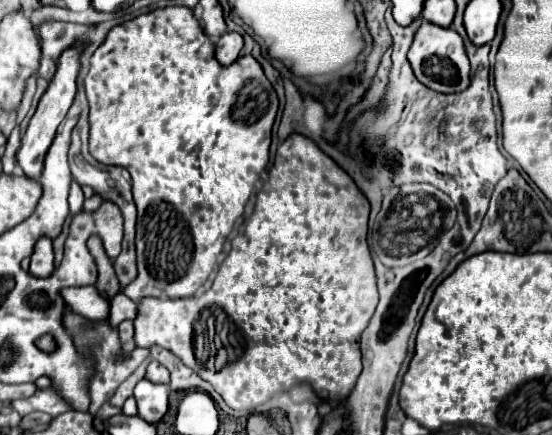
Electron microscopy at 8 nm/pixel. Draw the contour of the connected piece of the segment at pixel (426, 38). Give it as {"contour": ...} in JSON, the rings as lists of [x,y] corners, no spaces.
{"contour":[[[424,20],[422,26],[414,34],[414,42],[410,46],[408,60],[414,70],[414,76],[434,92],[454,94],[454,92],[462,92],[466,86],[470,86],[470,62],[468,62],[462,38],[458,32],[454,32],[450,28],[438,28],[436,24],[430,24]]]}

